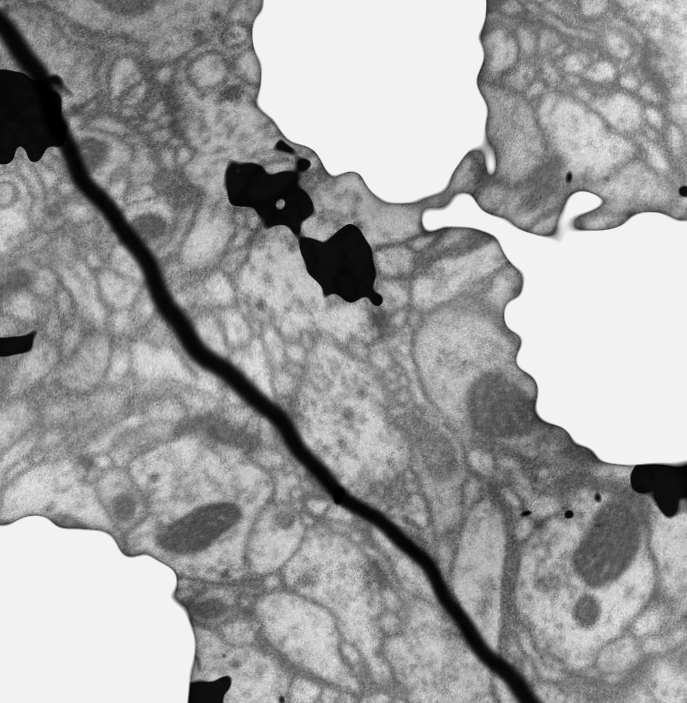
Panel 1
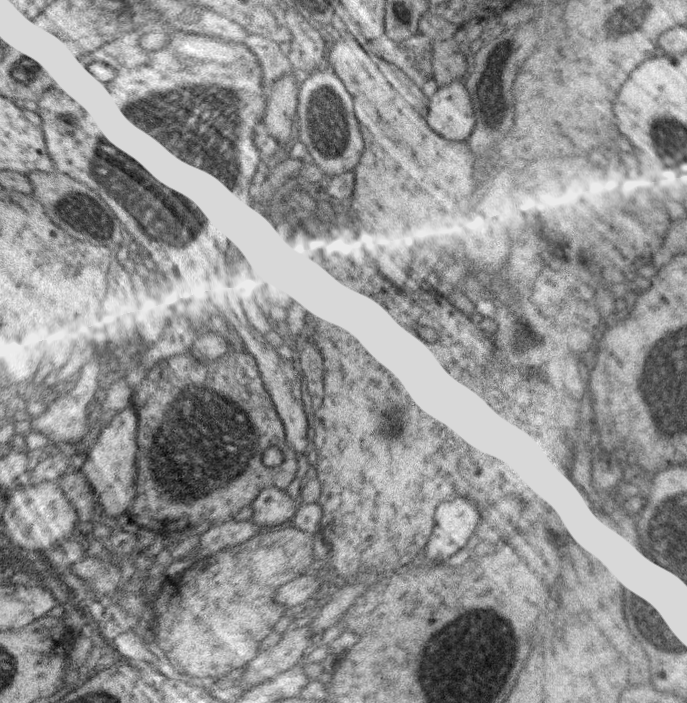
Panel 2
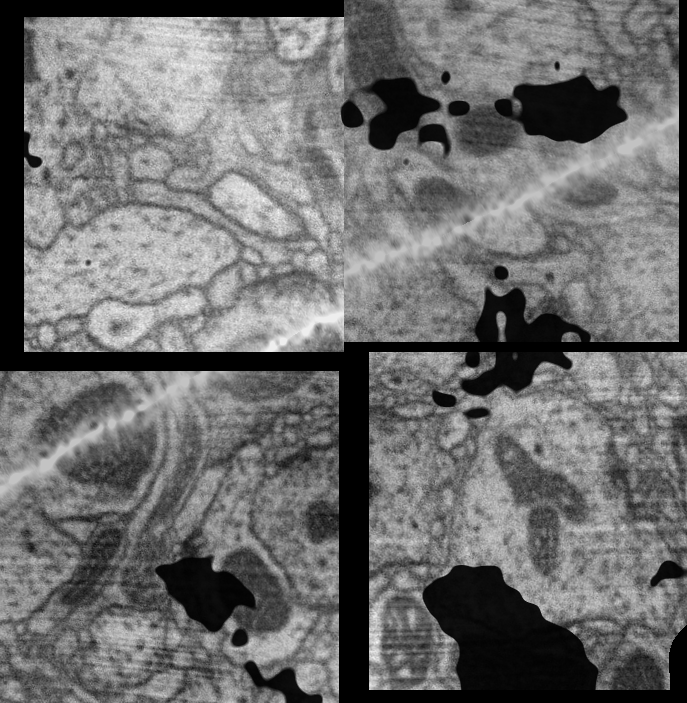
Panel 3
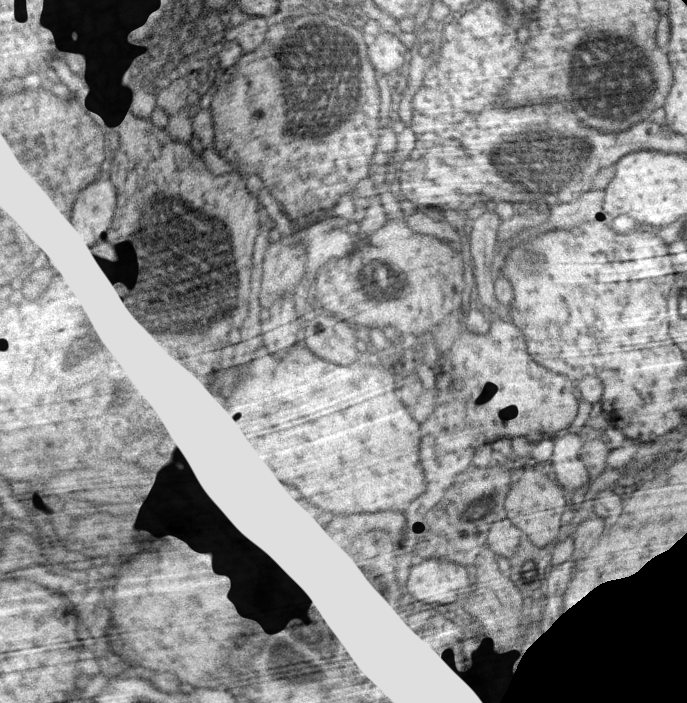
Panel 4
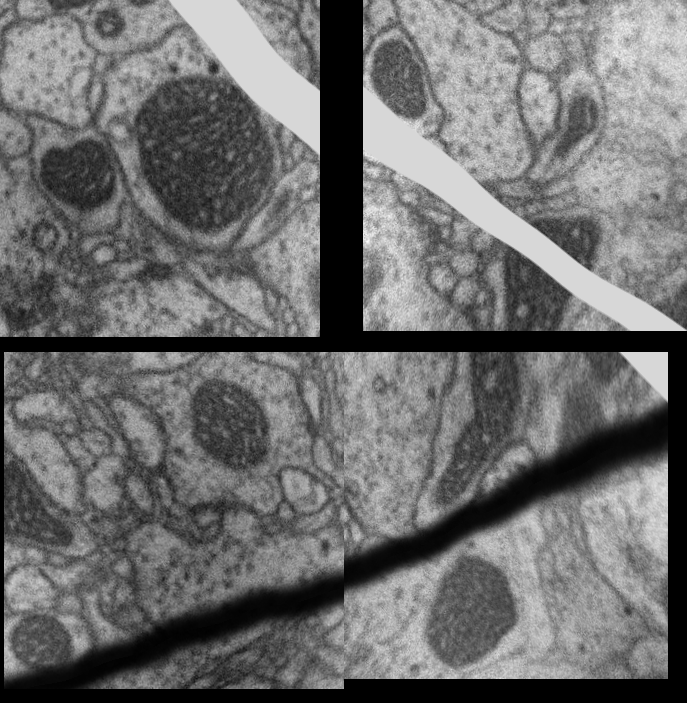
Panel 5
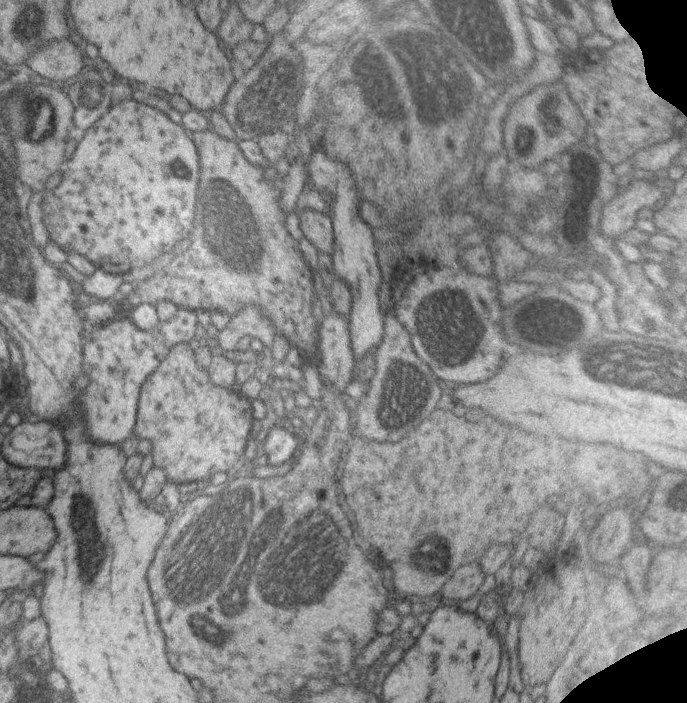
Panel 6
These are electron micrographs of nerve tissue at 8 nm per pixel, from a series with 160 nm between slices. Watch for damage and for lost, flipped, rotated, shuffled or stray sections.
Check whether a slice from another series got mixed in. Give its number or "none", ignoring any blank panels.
1

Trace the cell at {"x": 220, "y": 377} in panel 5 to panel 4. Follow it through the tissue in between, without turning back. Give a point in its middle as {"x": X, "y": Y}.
{"x": 306, "y": 101}

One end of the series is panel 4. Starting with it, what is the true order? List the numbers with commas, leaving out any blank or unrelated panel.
4, 2, 5, 3, 6

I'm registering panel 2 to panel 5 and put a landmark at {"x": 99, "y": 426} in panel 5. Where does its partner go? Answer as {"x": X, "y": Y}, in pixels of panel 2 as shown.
{"x": 77, "y": 433}

